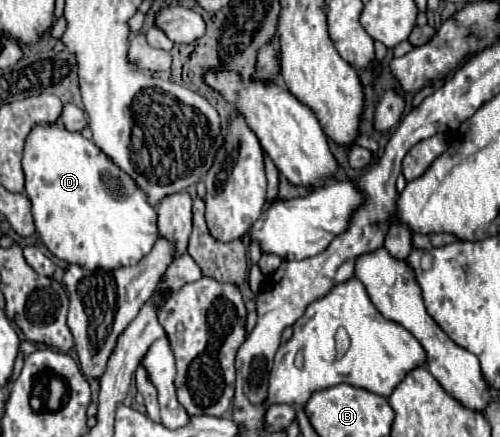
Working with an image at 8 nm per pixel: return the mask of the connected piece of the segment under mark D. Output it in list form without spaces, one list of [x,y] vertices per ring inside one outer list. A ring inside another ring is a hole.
[[[59,124],[35,126],[25,142],[23,152],[25,194],[31,200],[35,228],[59,260],[77,264],[83,270],[113,270],[137,264],[153,248],[157,234],[157,210],[147,202],[147,194],[133,182],[133,178],[111,162],[91,140],[79,132],[69,132]]]

